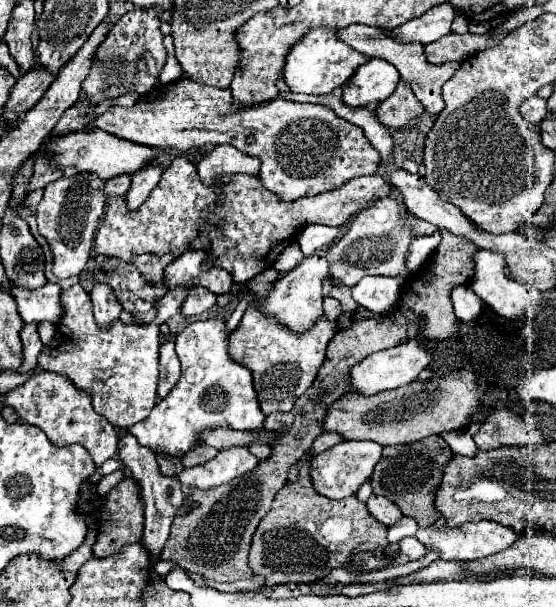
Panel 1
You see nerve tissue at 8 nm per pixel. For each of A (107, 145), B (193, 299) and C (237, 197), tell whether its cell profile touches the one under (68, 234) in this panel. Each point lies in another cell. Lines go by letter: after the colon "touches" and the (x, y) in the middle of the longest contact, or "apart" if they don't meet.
A: touches (75, 173)
B: apart
C: touches (97, 231)

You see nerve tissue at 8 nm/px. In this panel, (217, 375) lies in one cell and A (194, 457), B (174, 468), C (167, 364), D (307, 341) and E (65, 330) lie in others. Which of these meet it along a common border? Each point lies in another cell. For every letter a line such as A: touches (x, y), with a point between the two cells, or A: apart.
A: touches (191, 449)
B: touches (169, 454)
C: touches (180, 370)
D: touches (250, 373)
E: touches (146, 416)

